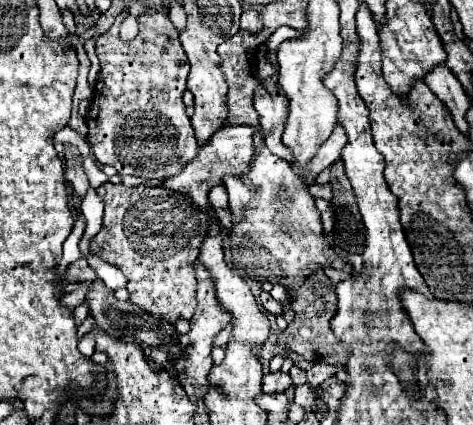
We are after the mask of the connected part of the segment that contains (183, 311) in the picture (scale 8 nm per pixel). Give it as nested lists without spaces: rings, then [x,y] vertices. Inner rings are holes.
[[[103,183],[97,189],[97,195],[105,203],[105,215],[103,215],[101,231],[89,243],[89,251],[117,265],[125,273],[125,277],[129,279],[127,291],[131,295],[129,297],[131,303],[147,309],[151,315],[165,319],[171,325],[175,325],[179,319],[191,319],[197,305],[195,301],[197,279],[195,279],[193,263],[199,257],[199,245],[209,229],[207,213],[199,209],[191,201],[191,197],[183,197],[181,193],[163,187],[151,187],[151,185],[125,187],[125,185]]]

